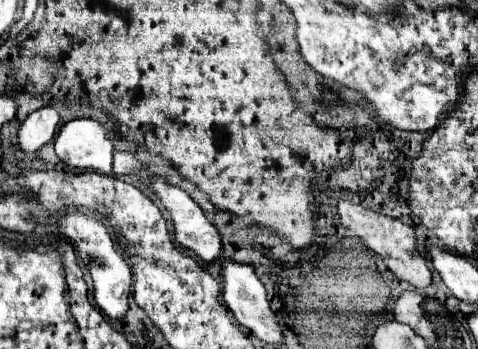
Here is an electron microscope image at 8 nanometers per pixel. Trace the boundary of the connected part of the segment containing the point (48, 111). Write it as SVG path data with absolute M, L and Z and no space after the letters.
M45 106L27 116L19 130L19 146L23 152L35 152L55 136L59 114L55 106Z

